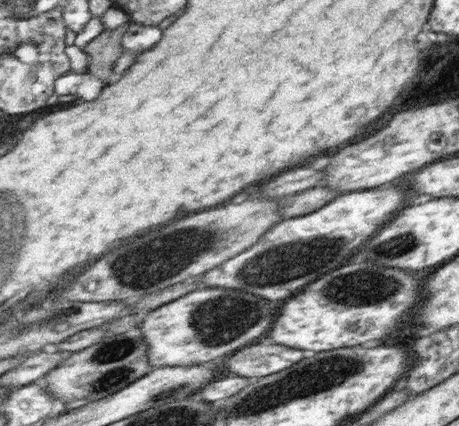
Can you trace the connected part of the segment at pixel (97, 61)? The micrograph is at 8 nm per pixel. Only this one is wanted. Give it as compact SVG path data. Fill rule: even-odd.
M131 19L120 30L103 32L93 42L89 43L87 48L84 48L85 52L89 54L89 58L91 58L89 72L87 73L107 82L107 78L113 74L115 62L121 58L121 54L125 50L121 37L127 33L132 24L135 24L135 22Z

